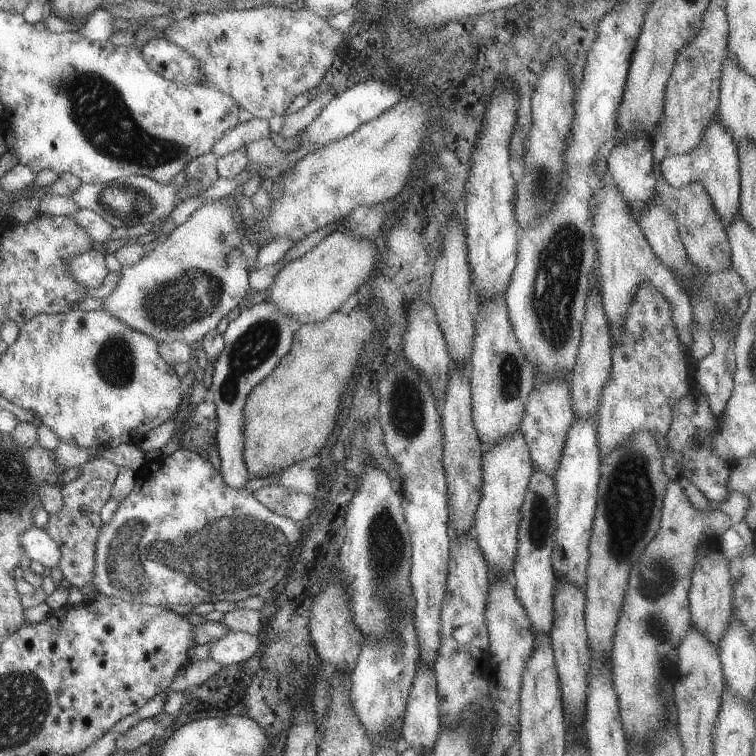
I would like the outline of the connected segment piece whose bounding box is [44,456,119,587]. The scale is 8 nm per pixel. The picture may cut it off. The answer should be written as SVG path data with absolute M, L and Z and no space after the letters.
M95 456L90 461L81 463L78 467L81 474L67 484L59 485L62 505L55 513L48 513L45 532L55 541L60 550L58 567L72 586L81 587L93 578L93 555L95 539L102 525L99 519L99 509L110 498L111 486L115 480L119 466L101 456Z

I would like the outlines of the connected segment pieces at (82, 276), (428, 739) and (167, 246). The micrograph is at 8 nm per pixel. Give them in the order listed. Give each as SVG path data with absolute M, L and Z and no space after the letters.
M91 248L87 252L70 257L67 268L73 280L92 291L101 284L108 273L103 258L104 255L101 252Z
M417 662L399 734L402 746L419 747L429 752L432 752L441 725L431 666Z
M222 198L214 201L202 201L201 206L191 211L187 218L183 218L180 224L172 230L171 234L162 237L151 248L146 250L146 253L141 257L141 260L133 266L122 266L119 271L119 280L115 288L107 298L103 301L103 308L113 317L118 318L124 325L137 332L146 334L151 337L156 343L170 343L173 341L183 341L185 344L190 345L192 342L201 341L202 336L209 332L209 330L220 329L223 326L225 315L238 306L240 300L248 294L250 286L248 285L249 268L245 263L245 258L241 255L241 247L244 243L242 231L238 224L233 221L231 217L233 208L229 204L221 200Z

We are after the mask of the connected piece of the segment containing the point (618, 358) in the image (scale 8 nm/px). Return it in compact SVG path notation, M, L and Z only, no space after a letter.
M640 283L624 314L624 323L613 340L610 354L611 372L607 382L603 385L598 402L595 426L600 459L640 432L648 432L653 435L661 456L663 456L663 451L668 447L666 432L672 421L672 406L692 388L691 369L687 368L685 356L685 349L680 345L675 332L671 307L667 299L650 284Z

